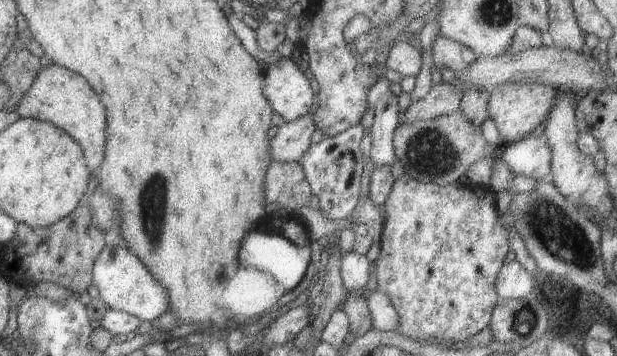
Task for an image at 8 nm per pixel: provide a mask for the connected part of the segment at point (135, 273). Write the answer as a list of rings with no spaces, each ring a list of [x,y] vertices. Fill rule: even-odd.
[[[108,244],[95,261],[92,277],[93,283],[99,289],[100,297],[109,308],[129,313],[141,321],[150,322],[170,309],[167,289],[125,245]]]

